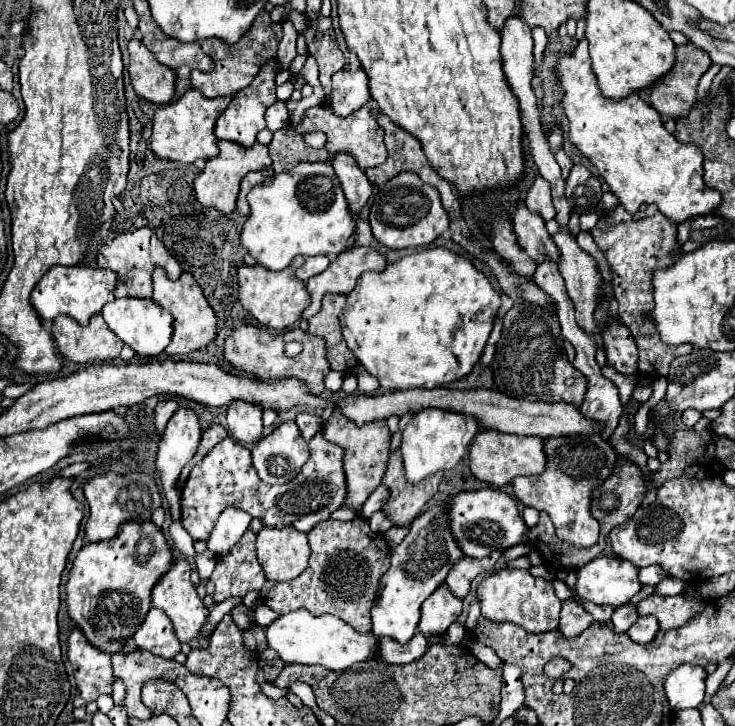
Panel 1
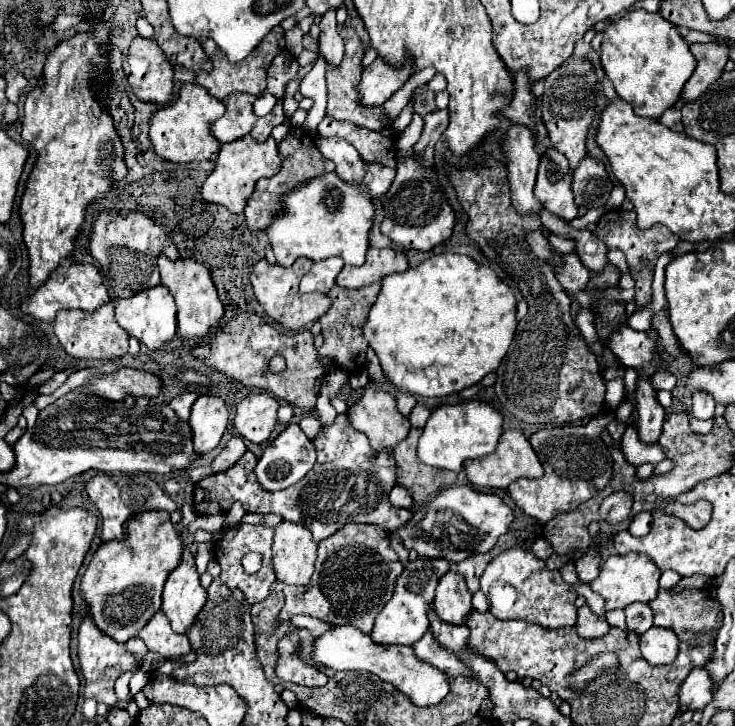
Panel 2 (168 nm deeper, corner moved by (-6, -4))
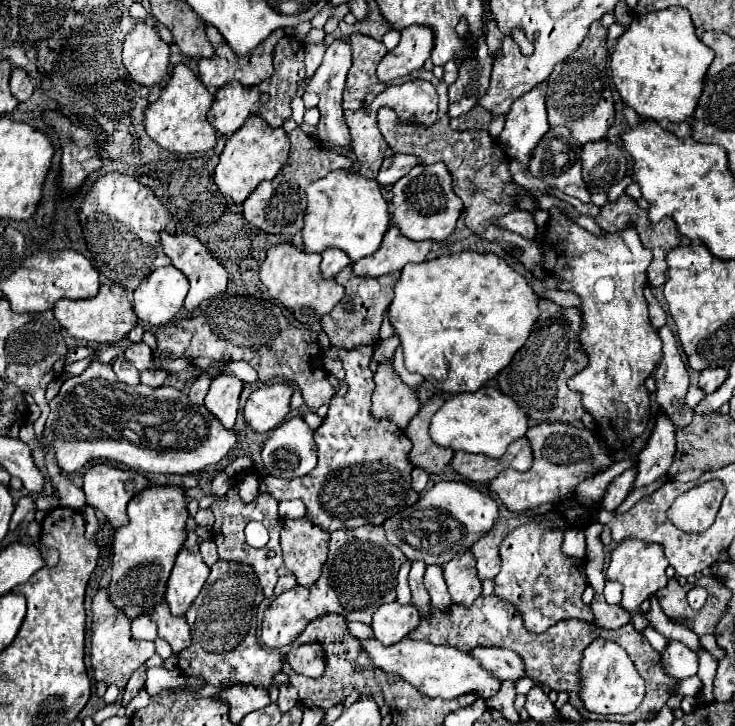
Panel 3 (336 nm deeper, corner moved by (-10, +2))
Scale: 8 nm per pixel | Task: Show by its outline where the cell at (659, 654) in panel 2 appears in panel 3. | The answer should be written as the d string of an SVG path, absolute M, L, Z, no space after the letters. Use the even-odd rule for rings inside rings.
M670 640L668 646L662 650L662 666L666 668L668 676L682 680L698 672L698 656L682 642Z

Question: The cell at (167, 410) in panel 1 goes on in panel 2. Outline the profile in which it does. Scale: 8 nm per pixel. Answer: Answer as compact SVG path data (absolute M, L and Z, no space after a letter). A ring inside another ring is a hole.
M182 392L182 394L178 394L170 404L172 404L174 412L180 414L182 420L188 420L190 410L192 410L192 404L196 402L196 398L198 398L196 392Z

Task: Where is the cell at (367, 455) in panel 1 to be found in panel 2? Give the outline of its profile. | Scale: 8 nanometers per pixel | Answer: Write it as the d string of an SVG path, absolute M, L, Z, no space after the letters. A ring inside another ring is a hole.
M368 386L356 406L348 410L350 424L370 438L372 450L392 450L404 436L408 436L410 420L396 408L392 394Z

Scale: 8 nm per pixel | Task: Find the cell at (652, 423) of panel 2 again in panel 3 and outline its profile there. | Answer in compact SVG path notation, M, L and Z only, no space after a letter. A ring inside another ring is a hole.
M660 410L654 420L652 434L644 446L644 450L638 454L638 476L636 476L636 488L654 482L662 474L668 472L672 464L672 456L676 452L676 440L674 440L674 424L672 420Z

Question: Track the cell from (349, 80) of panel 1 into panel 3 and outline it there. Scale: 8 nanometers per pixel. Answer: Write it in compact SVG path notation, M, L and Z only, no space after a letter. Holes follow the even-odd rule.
M420 26L404 28L400 44L380 60L376 68L378 80L390 82L422 68L422 64L430 58L430 50L432 50L432 34L428 32L428 28Z

